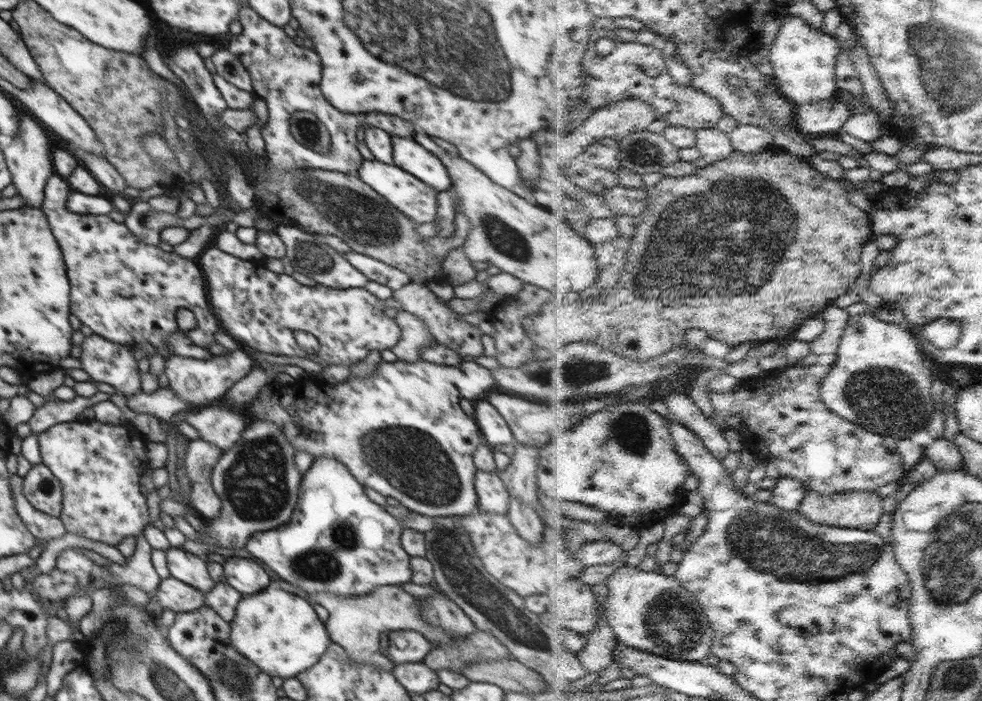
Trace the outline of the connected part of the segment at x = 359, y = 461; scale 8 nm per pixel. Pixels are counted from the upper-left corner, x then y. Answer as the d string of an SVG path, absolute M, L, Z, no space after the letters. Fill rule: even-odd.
M421 359L412 363L399 360L390 363L380 360L373 374L364 376L364 378L358 378L358 388L352 386L352 382L350 382L354 378L348 378L346 382L340 382L340 384L334 384L334 386L332 384L324 384L324 382L314 380L314 378L320 378L320 376L310 375L303 379L297 379L293 384L290 383L277 388L273 387L269 391L263 392L244 410L244 415L246 415L249 422L256 421L255 418L258 421L273 422L282 429L284 436L290 441L290 445L294 447L295 452L296 450L303 450L308 452L308 454L312 454L314 459L319 456L335 458L350 471L350 474L363 487L368 486L368 488L380 492L382 496L396 498L402 506L405 506L410 511L426 514L426 516L466 516L477 508L478 497L474 486L477 468L474 466L472 456L476 452L476 448L485 442L482 439L475 418L470 418L463 411L459 400L461 398L467 398L468 400L476 399L476 396L484 394L488 388L492 388L495 385L495 379L492 378L492 372L488 368L476 364L474 361L463 361L460 365L452 367L428 363ZM390 426L408 426L408 428L422 430L422 432L430 434L444 448L444 452L448 454L450 462L454 464L456 474L460 476L460 498L456 498L454 502L450 502L446 506L430 506L430 504L418 502L418 500L410 498L408 494L396 490L386 478L376 474L366 464L366 460L362 458L362 438L368 432L372 432L372 428L380 430L380 428L390 428Z

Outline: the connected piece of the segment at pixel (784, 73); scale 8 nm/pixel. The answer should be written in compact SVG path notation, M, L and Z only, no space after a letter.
M788 14L770 49L775 72L773 81L798 108L811 102L830 100L843 94L839 88L837 66L842 43L836 35L814 28L804 17Z

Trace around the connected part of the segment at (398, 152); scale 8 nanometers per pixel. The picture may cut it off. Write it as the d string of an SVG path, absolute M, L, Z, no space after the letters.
M392 136L393 165L419 178L438 191L451 188L452 181L444 163L413 138Z

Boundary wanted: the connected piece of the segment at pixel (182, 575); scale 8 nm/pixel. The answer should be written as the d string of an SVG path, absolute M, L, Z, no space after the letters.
M171 547L166 550L167 566L170 577L193 586L204 593L216 585L207 570L207 561L184 549Z

